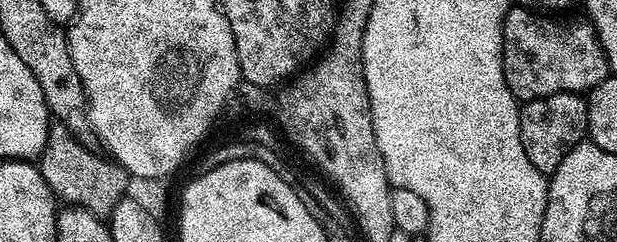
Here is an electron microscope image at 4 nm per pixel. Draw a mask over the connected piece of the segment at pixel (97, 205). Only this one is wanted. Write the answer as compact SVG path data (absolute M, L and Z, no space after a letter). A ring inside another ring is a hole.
M53 121L49 125L38 165L46 184L61 203L77 206L107 219L121 198L129 193L130 176L111 157L103 153L95 154L92 148L91 145L81 142L63 122Z

